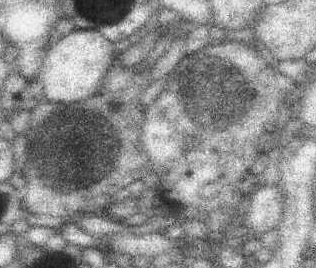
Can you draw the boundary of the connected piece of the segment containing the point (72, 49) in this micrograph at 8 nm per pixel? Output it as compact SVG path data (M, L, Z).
M76 29L47 50L40 65L35 91L52 103L79 103L102 89L106 83L106 73L118 59L114 45L100 31Z

